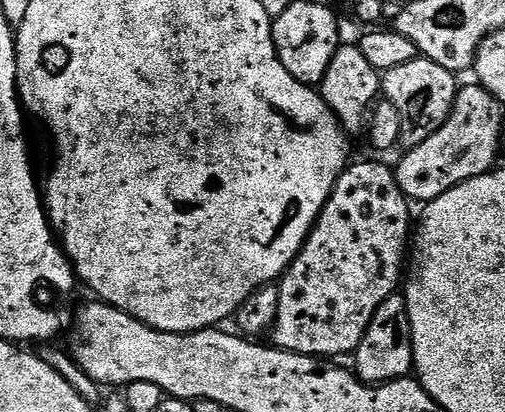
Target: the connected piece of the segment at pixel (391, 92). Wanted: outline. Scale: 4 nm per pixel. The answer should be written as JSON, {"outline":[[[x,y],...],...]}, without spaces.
{"outline":[[[421,56],[400,68],[385,71],[381,80],[385,101],[394,104],[396,112],[402,117],[400,142],[406,148],[421,145],[450,119],[460,89],[459,79],[452,71],[440,68],[440,64]]]}

